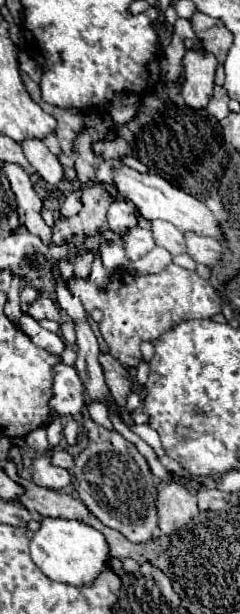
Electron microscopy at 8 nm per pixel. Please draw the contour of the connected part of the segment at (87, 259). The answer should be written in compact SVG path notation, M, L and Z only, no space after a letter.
M83 246L82 255L78 256L74 262L74 275L87 278L90 275L94 258L95 255L88 250L87 246Z

